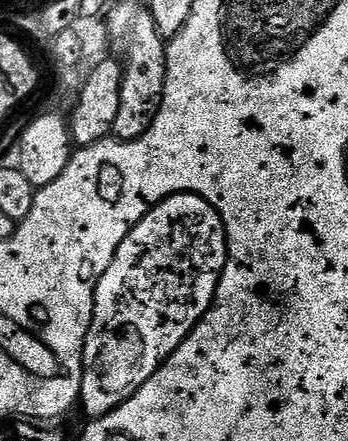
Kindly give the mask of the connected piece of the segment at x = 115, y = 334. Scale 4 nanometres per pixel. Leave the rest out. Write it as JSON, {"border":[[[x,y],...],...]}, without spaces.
{"border":[[[199,195],[169,196],[129,232],[111,266],[97,282],[92,322],[86,329],[79,404],[90,419],[101,419],[129,400],[158,371],[161,362],[181,345],[213,303],[227,260],[228,244],[221,215]]]}

